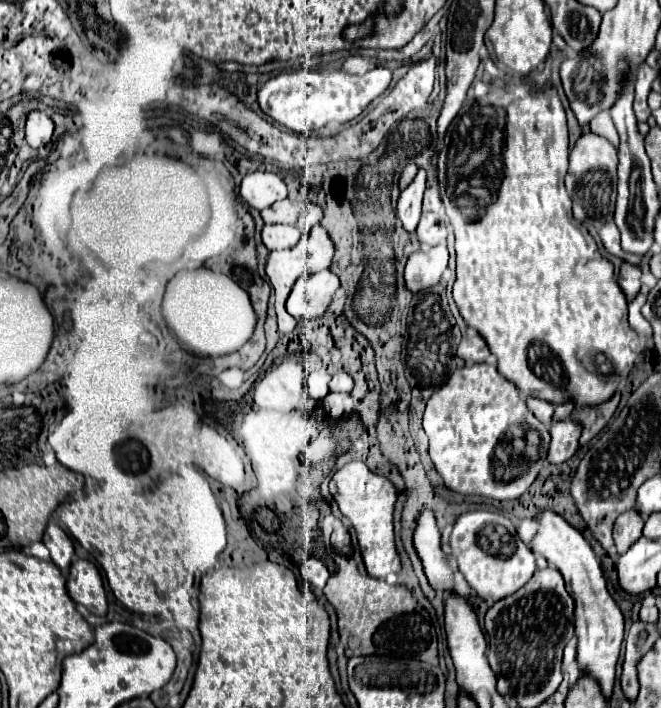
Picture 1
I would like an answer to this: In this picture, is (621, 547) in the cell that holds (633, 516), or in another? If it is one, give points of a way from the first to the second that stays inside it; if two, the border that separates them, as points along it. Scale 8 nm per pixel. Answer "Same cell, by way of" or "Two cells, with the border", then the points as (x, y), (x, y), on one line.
Same cell, by way of (625, 532)

